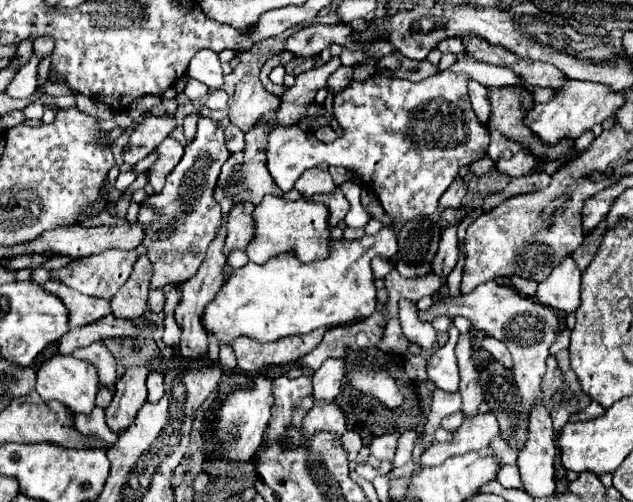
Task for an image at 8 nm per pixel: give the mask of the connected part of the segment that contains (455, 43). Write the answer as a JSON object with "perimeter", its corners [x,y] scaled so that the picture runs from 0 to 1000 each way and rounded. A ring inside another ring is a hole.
{"perimeter":[[[705,76],[705,80],[692,84],[689,96],[692,96],[695,104],[701,104],[701,108],[705,108],[705,104],[711,104],[711,108],[727,108],[727,104],[733,104],[733,88],[730,88],[727,76]]]}

